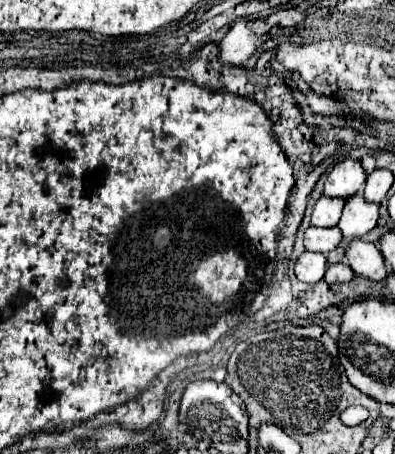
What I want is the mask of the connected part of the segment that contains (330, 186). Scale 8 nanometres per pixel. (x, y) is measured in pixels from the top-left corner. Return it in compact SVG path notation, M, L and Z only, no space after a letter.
M344 159L334 165L334 169L328 173L324 183L324 195L326 197L350 197L354 195L366 181L366 173L356 159Z

